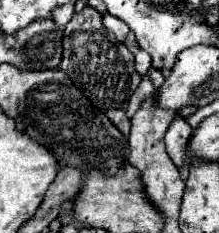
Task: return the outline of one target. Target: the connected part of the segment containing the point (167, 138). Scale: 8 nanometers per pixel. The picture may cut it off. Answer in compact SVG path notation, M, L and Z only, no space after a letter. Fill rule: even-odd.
M178 113L176 119L172 119L166 135L164 135L164 143L166 143L166 151L170 155L170 159L174 161L174 165L178 169L184 167L184 147L188 143L192 135L192 127L188 125L188 121Z

